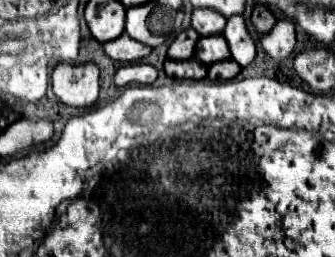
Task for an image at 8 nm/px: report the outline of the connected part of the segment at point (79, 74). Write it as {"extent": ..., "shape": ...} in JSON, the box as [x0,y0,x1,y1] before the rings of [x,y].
{"extent":[52,64,98,108],"shape":[[[56,64],[52,72],[52,90],[68,106],[88,108],[98,98],[98,66],[86,64]]]}

